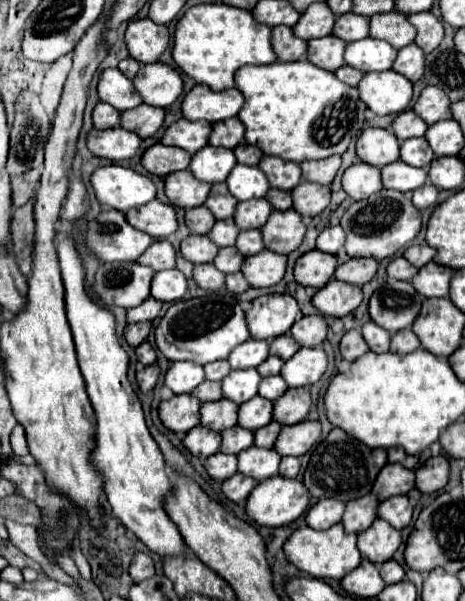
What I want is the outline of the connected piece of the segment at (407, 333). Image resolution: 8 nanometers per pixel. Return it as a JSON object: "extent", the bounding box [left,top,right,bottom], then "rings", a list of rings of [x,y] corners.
{"extent":[390,329,420,353],"rings":[[[402,329],[402,333],[396,333],[392,337],[392,345],[390,345],[390,351],[392,353],[412,353],[420,349],[420,339],[416,337],[416,333],[412,329]]]}

